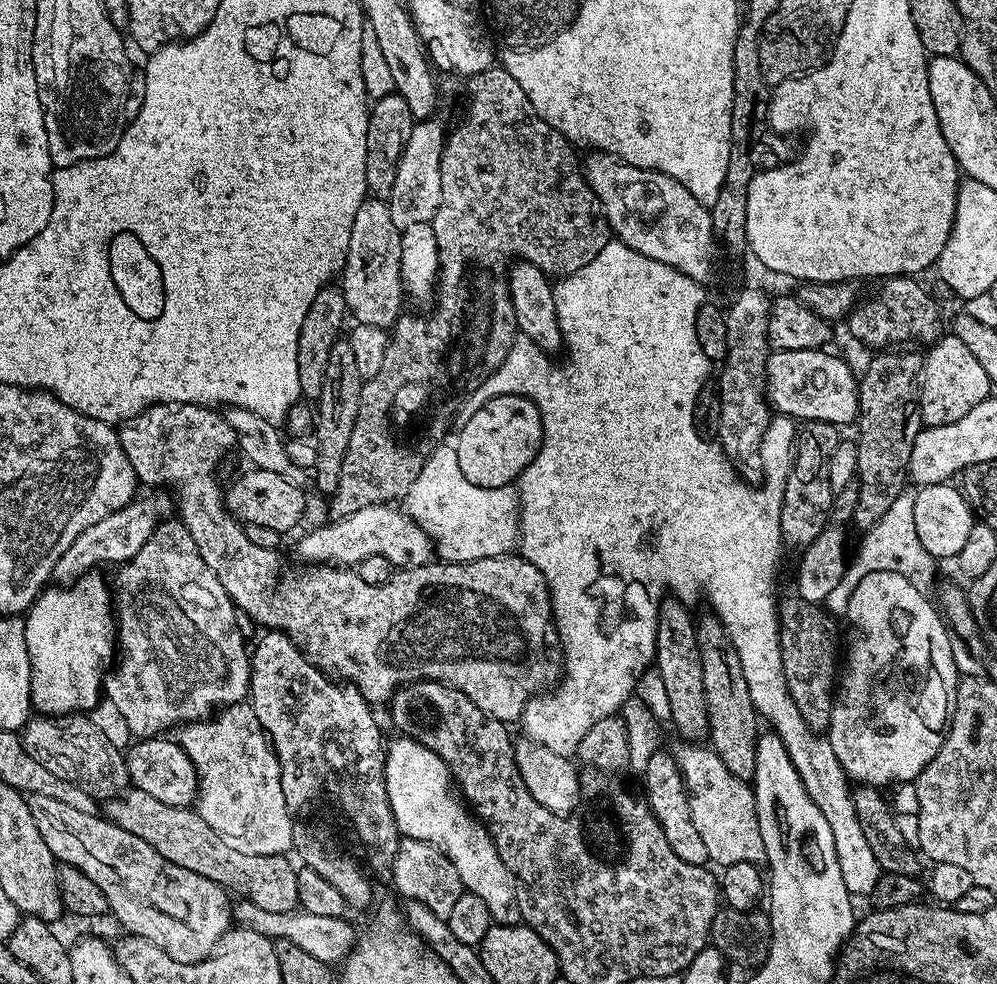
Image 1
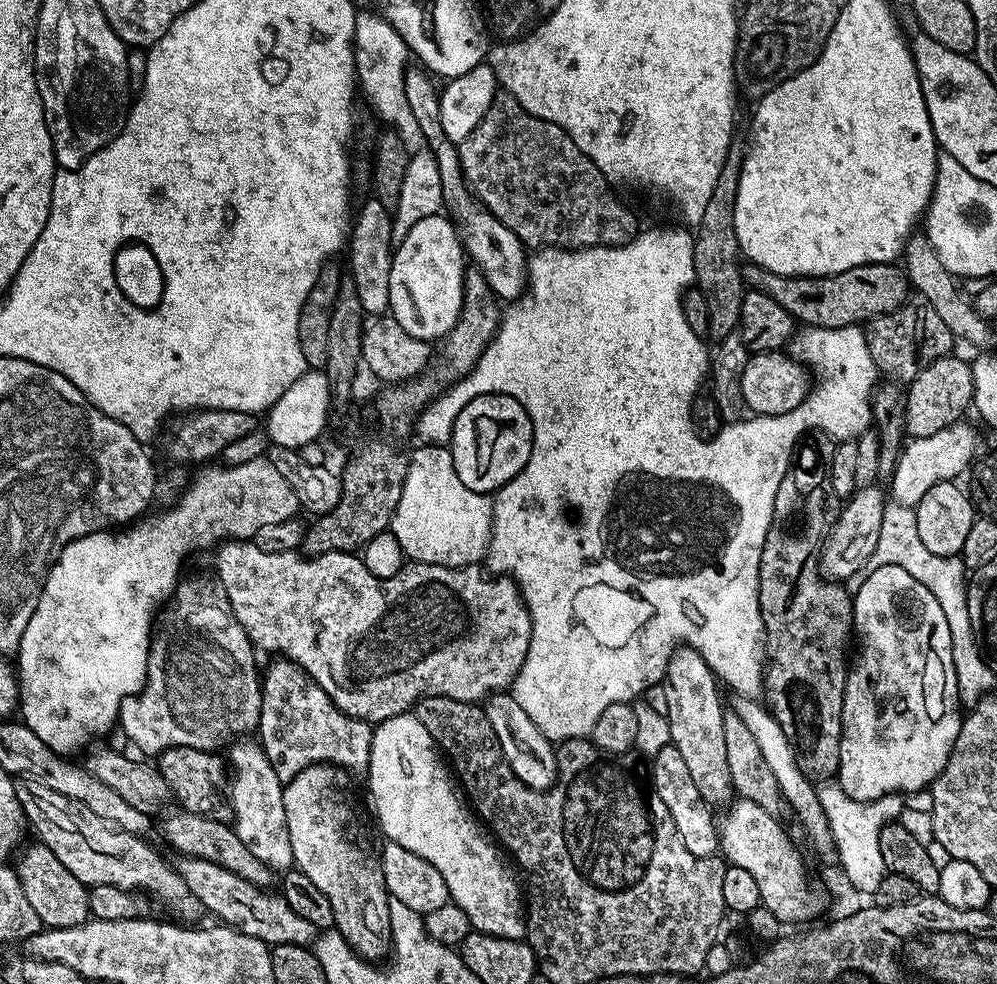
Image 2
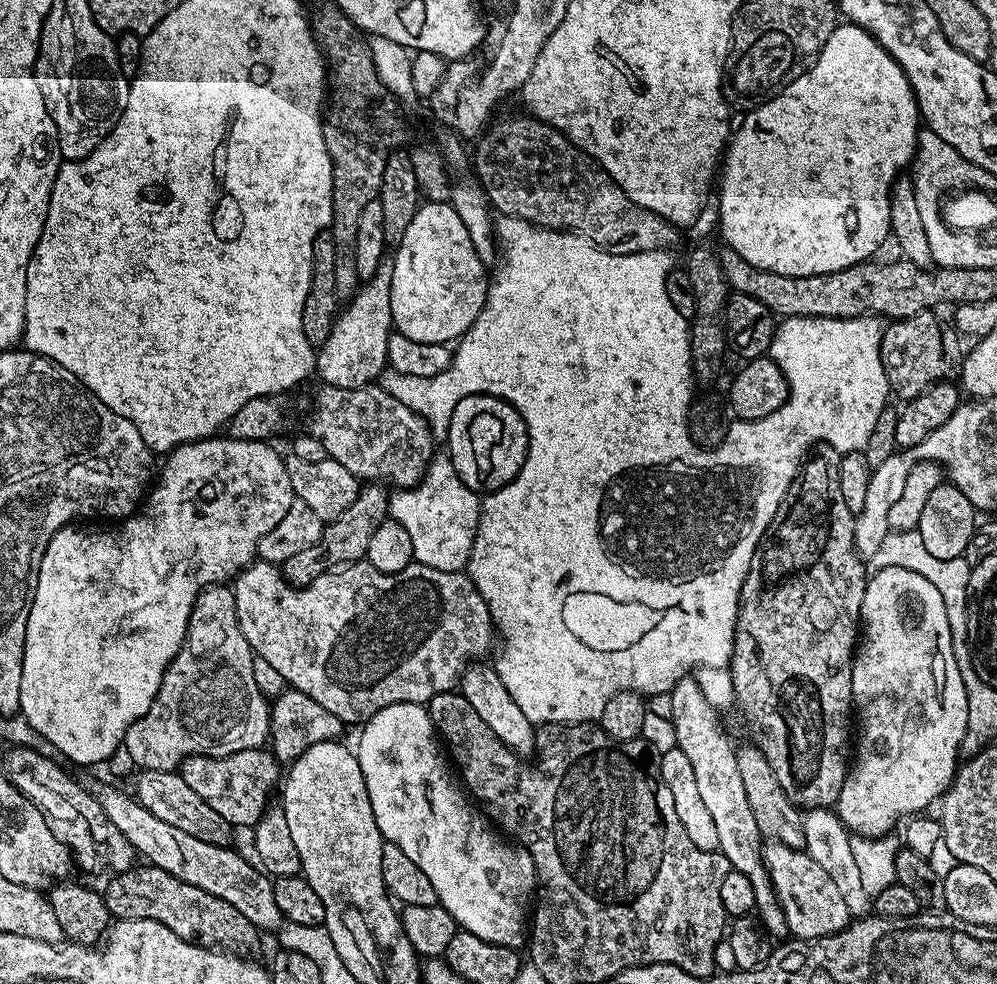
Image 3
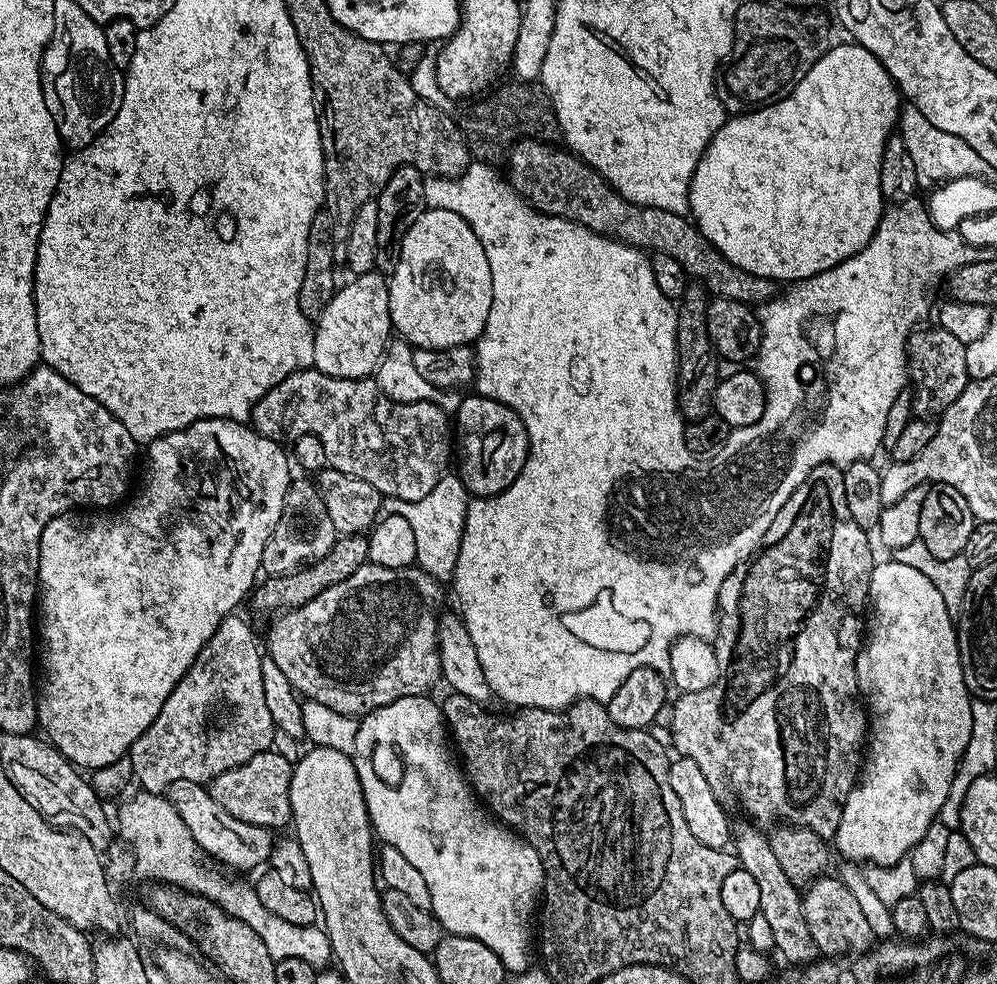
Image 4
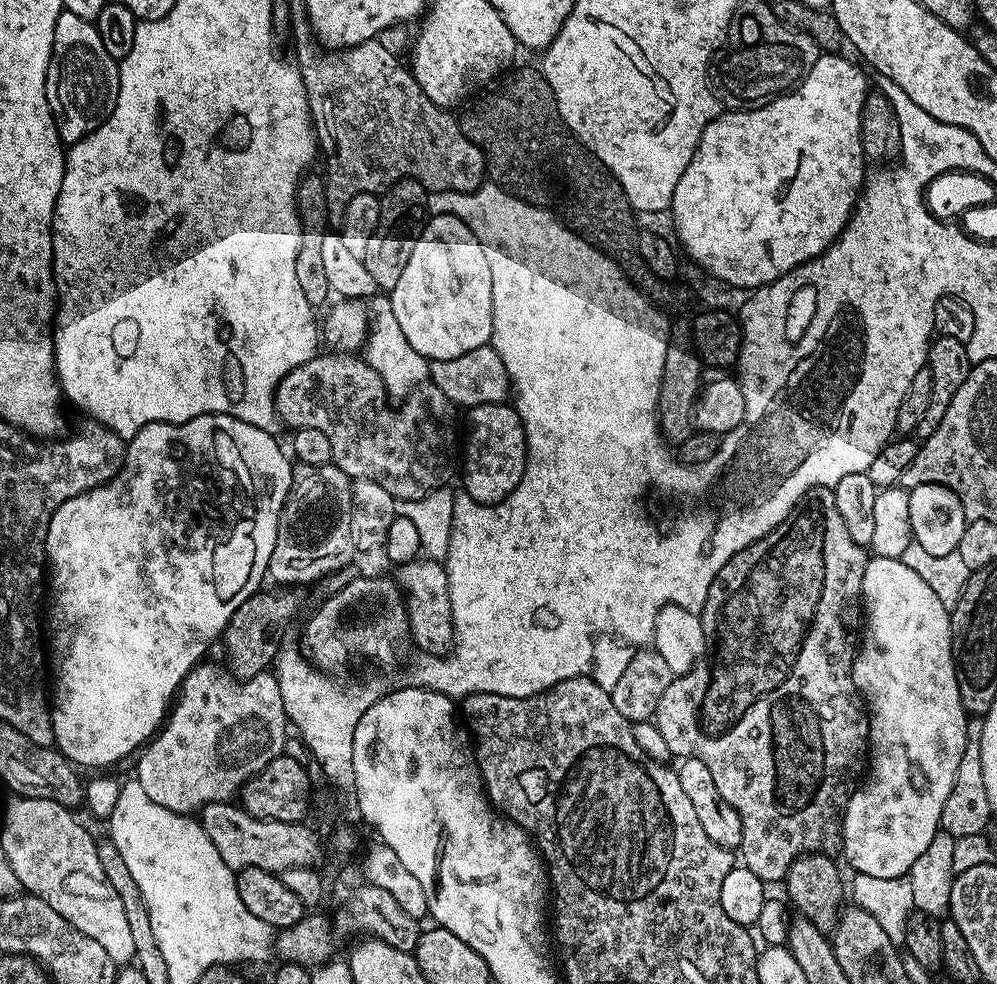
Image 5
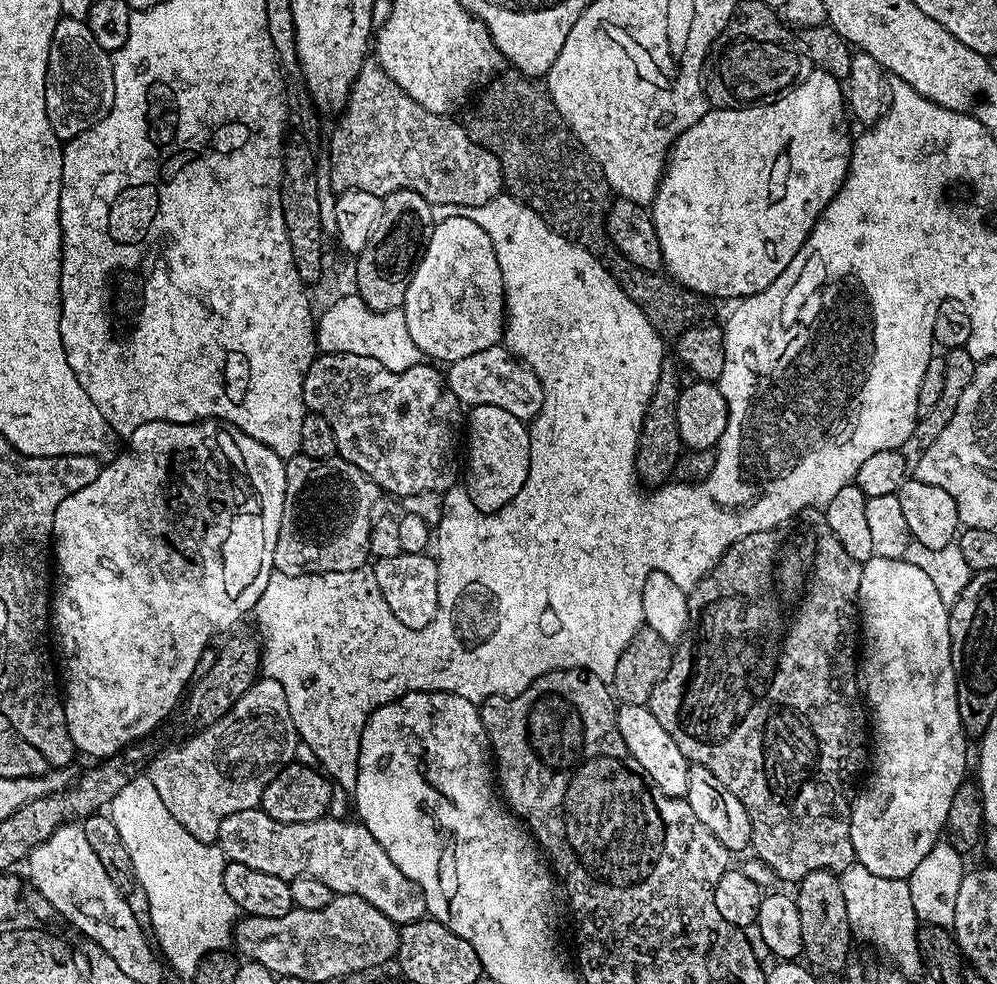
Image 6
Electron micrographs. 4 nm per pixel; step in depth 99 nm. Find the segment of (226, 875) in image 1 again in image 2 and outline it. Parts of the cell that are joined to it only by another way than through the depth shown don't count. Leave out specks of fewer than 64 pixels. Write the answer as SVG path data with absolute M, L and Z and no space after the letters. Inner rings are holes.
M175 810L164 820L164 840L180 856L193 856L202 858L206 862L214 862L234 874L238 878L246 878L251 884L267 889L274 876L273 869L267 868L246 846L242 846L242 838L238 838L235 827L229 826L225 821L216 819L215 815L202 816L198 812Z

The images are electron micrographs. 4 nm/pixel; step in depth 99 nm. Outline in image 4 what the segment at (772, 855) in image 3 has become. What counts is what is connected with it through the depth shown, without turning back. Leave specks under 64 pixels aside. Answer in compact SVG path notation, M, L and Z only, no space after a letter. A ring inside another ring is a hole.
M825 874L809 883L802 892L802 910L806 914L806 926L810 926L810 938L814 938L817 949L825 957L839 958L849 954L863 954L873 947L874 937L870 926L866 922L862 909L858 906L858 901L854 899L854 894L835 875Z

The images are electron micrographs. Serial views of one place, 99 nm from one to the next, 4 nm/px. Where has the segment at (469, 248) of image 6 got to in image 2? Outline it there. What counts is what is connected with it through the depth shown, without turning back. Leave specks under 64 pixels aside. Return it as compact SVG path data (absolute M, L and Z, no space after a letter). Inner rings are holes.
M447 215L411 222L410 232L392 253L390 266L390 302L388 312L414 338L439 342L447 336L460 317L464 305L466 254L460 233Z

